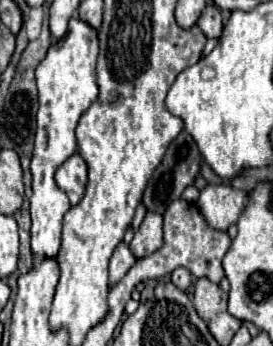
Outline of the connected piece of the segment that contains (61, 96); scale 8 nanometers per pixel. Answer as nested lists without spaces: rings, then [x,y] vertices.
[[[72,18],[64,38],[52,42],[48,54],[36,68],[40,110],[36,114],[36,142],[32,156],[32,196],[30,196],[31,250],[34,256],[56,256],[60,250],[62,218],[70,210],[70,200],[54,182],[56,168],[76,152],[74,128],[78,118],[98,98],[96,60],[98,60],[98,32],[84,20]]]

